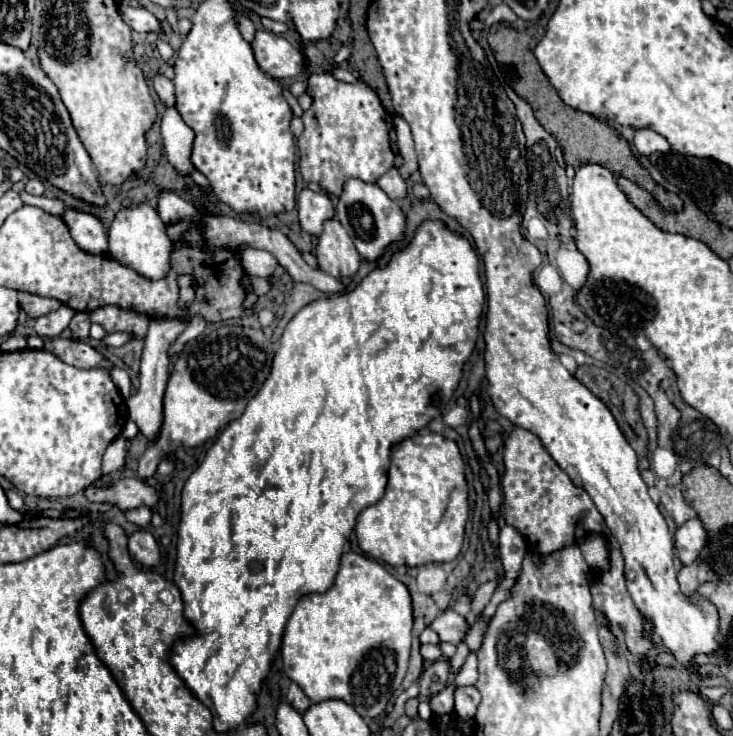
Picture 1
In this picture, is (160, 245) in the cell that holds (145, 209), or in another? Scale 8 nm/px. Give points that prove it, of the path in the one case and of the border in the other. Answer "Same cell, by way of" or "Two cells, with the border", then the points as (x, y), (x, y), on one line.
Same cell, by way of (156, 230)

